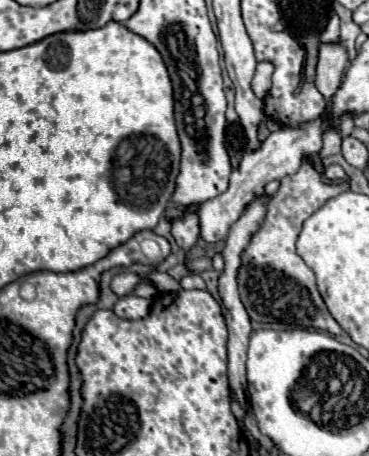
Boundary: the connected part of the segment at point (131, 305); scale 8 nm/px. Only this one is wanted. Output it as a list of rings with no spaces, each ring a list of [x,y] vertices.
[[[126,295],[112,307],[112,311],[120,319],[142,319],[150,311],[150,301],[136,297],[136,295]]]

